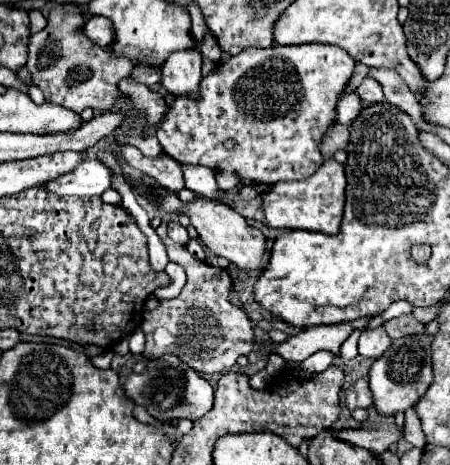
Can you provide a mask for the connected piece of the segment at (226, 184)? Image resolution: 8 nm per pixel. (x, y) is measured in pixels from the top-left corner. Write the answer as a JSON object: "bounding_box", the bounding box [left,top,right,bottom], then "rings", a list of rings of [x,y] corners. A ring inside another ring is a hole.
{"bounding_box":[216,172,240,190],"rings":[[[218,172],[218,174],[216,174],[216,182],[218,182],[218,188],[220,188],[220,190],[232,190],[232,188],[240,182],[240,178],[238,178],[236,174]]]}

